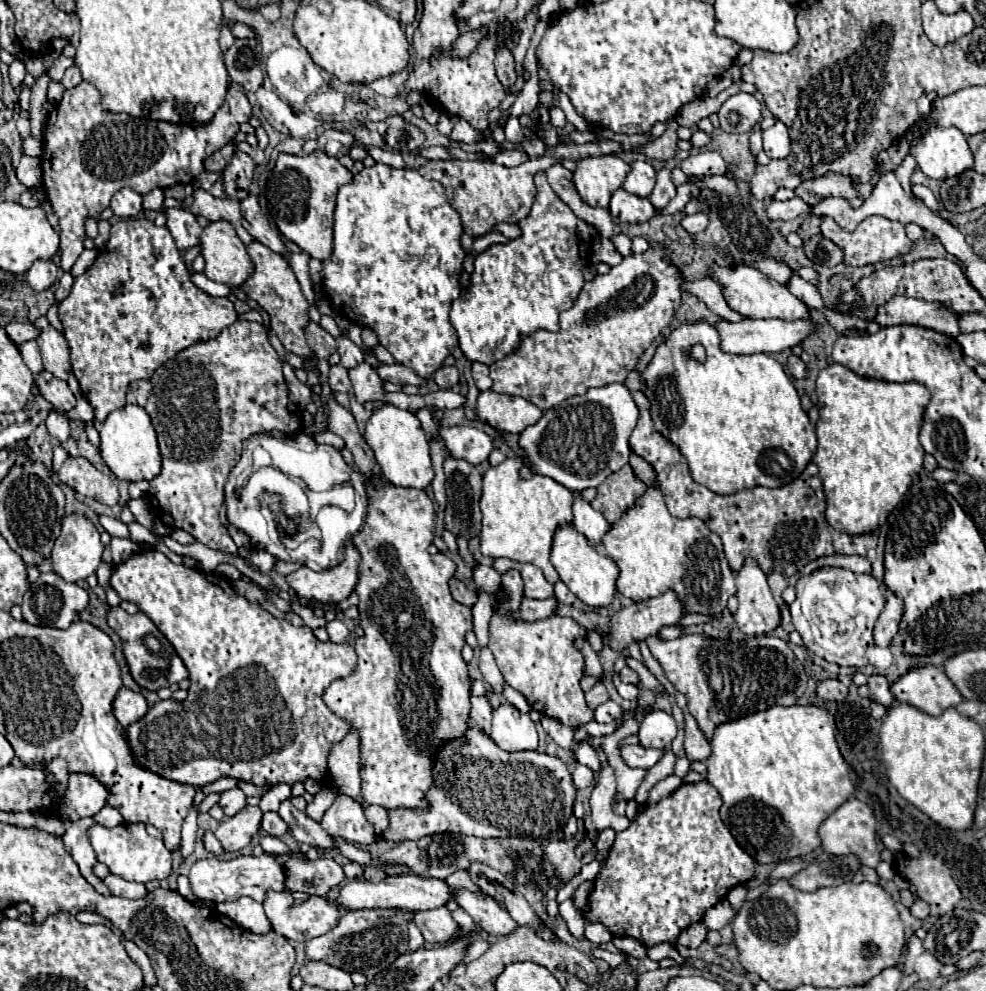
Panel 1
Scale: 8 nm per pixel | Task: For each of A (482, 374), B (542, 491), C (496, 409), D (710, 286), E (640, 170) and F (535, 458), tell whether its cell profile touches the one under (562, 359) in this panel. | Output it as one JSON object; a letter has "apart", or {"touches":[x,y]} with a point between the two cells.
{"A":{"touches":[490,377]},"B":"apart","C":{"touches":[519,396]},"D":{"touches":[681,286]},"E":"apart","F":{"touches":[583,394]}}

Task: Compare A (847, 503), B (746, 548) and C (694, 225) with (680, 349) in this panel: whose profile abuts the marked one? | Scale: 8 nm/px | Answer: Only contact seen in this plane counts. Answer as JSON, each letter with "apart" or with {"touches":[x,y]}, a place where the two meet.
{"A":{"touches":[817,443]},"B":{"touches":[689,468]},"C":"apart"}

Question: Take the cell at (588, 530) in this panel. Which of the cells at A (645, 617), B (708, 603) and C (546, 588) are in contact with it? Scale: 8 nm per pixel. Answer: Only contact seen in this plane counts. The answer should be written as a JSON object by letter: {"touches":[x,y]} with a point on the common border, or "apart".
{"A":"apart","B":{"touches":[603,536]},"C":"apart"}

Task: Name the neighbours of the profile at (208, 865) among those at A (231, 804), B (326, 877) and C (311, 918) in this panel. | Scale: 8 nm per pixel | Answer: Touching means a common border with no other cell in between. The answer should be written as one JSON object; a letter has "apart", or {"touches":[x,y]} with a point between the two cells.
{"A":"apart","B":{"touches":[284,870]},"C":{"touches":[272,890]}}

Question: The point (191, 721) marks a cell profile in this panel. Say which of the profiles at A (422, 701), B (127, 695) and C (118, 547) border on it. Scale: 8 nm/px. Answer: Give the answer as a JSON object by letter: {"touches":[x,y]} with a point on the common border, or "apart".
{"A":{"touches":[335,680]},"B":{"touches":[140,719]},"C":{"touches":[127,558]}}

